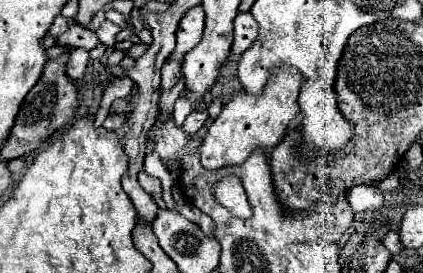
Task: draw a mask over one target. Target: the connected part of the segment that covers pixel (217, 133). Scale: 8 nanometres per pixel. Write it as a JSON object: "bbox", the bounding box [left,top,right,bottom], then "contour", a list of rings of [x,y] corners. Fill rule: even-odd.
{"bbox":[200,69,302,171],"contour":[[[282,69],[282,73],[274,73],[274,81],[266,87],[262,97],[250,97],[242,93],[226,103],[220,115],[210,125],[202,145],[200,145],[200,163],[208,171],[218,171],[224,165],[242,165],[254,151],[262,151],[270,155],[270,151],[284,139],[288,133],[292,119],[298,117],[298,89],[302,77],[294,73],[294,69]]]}

